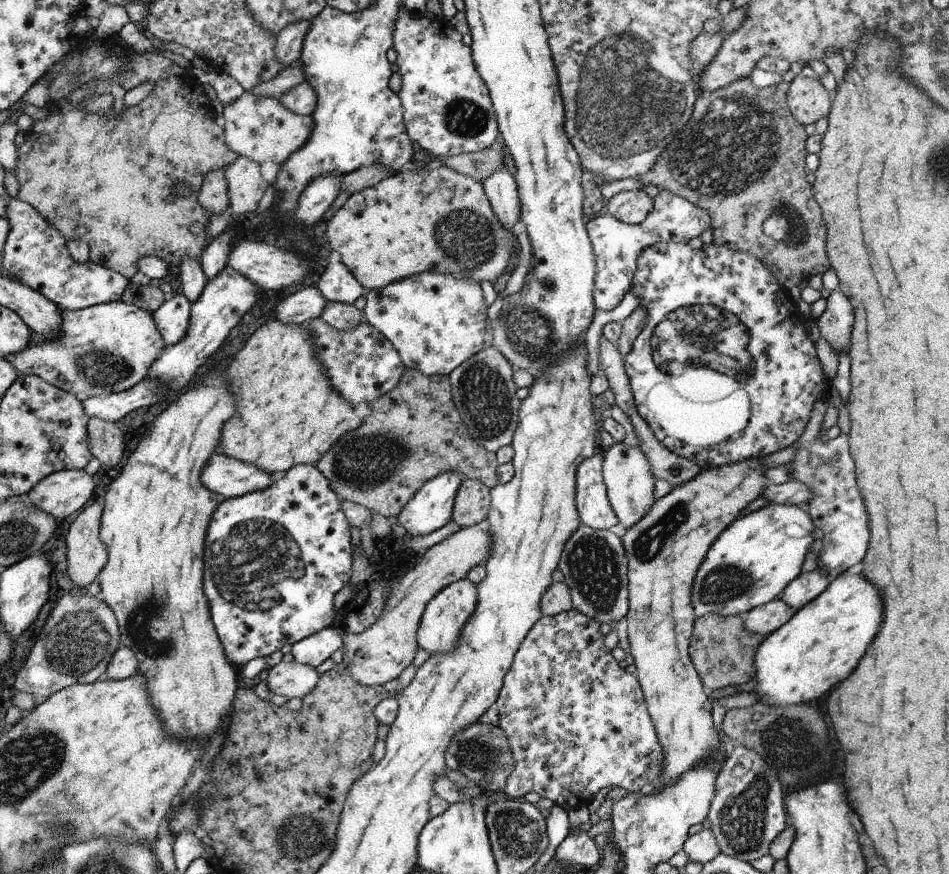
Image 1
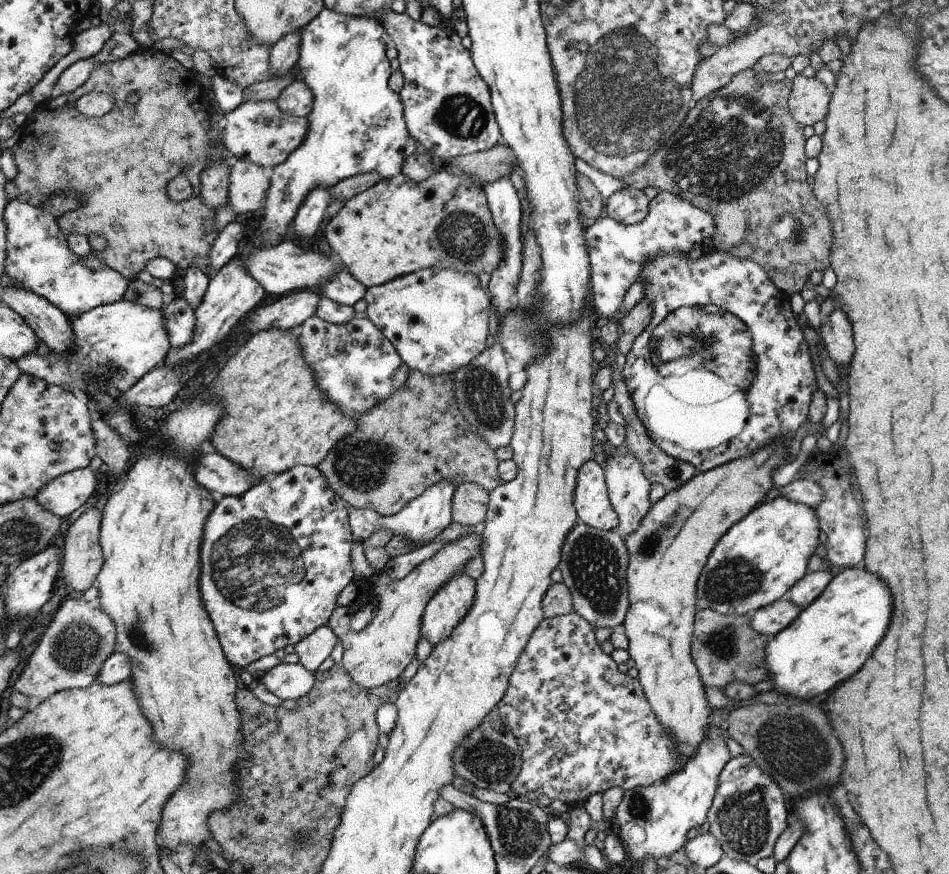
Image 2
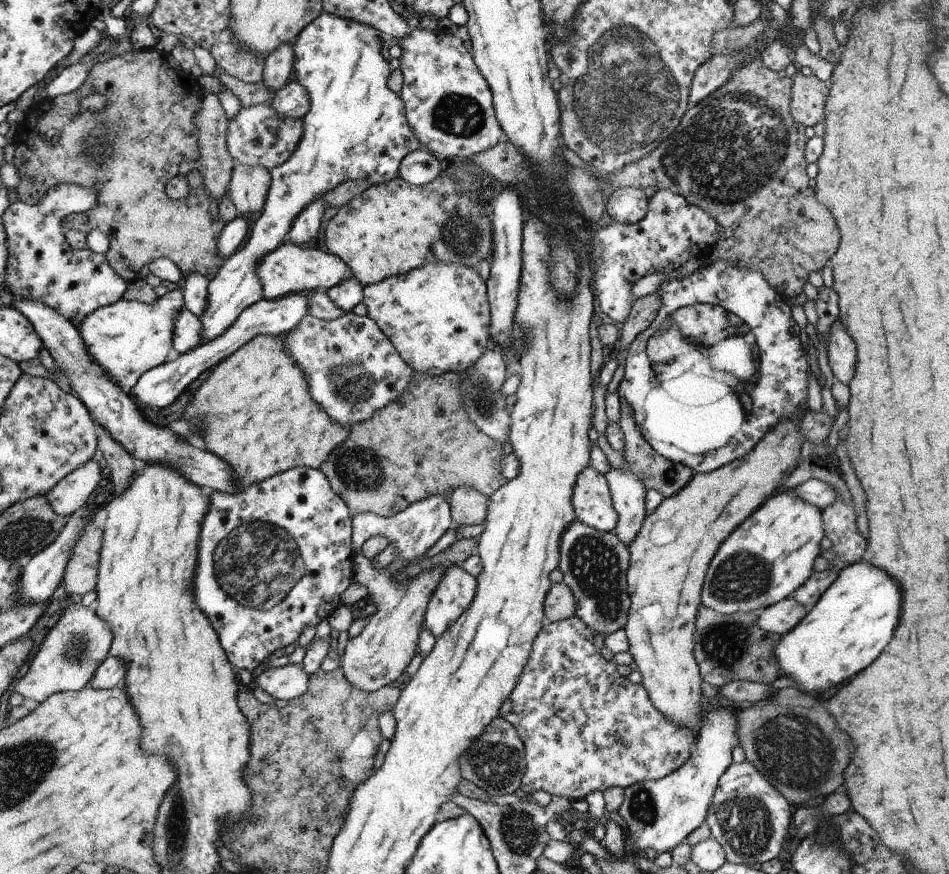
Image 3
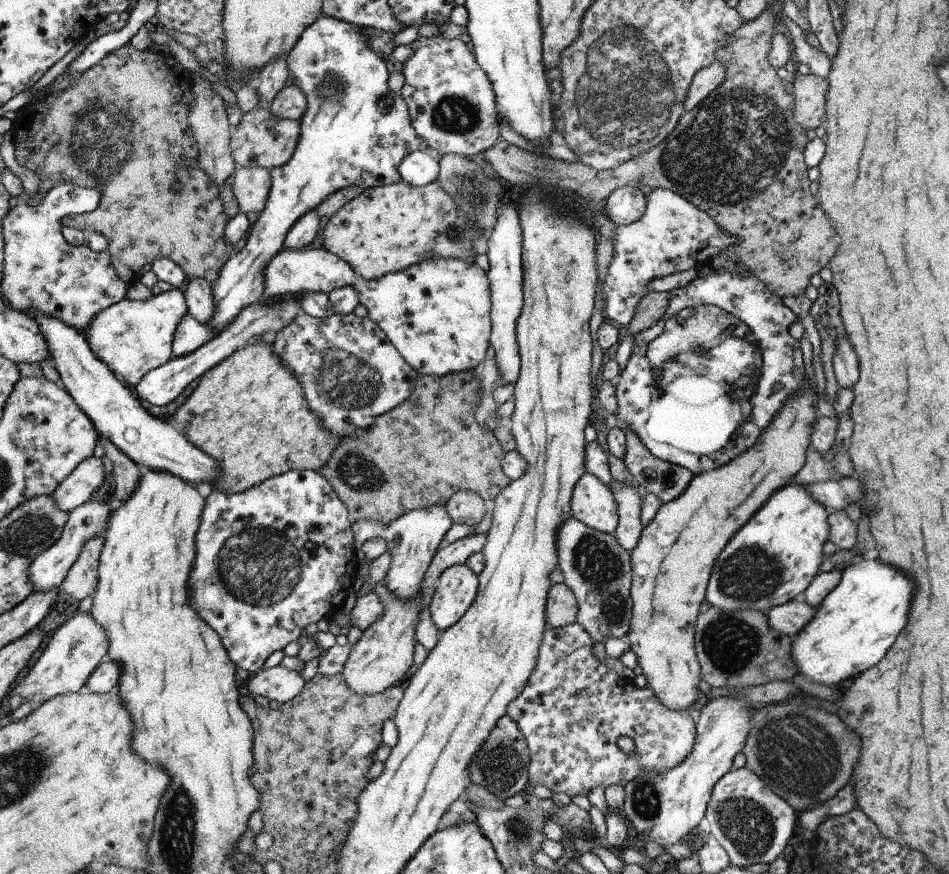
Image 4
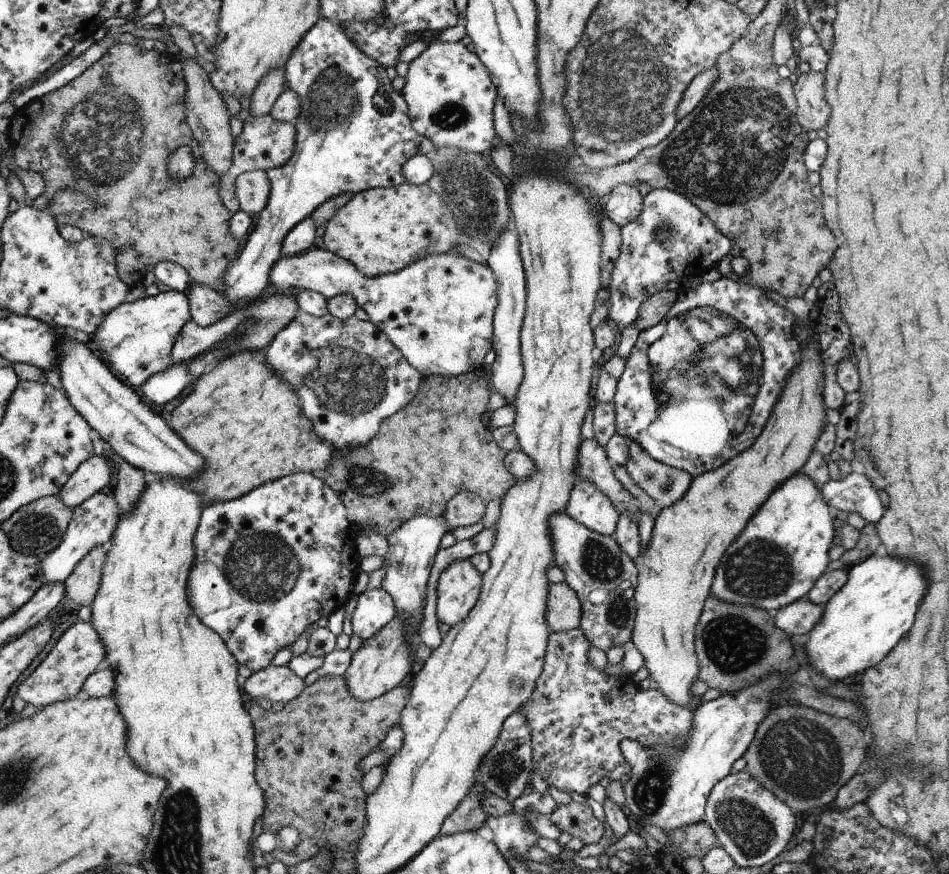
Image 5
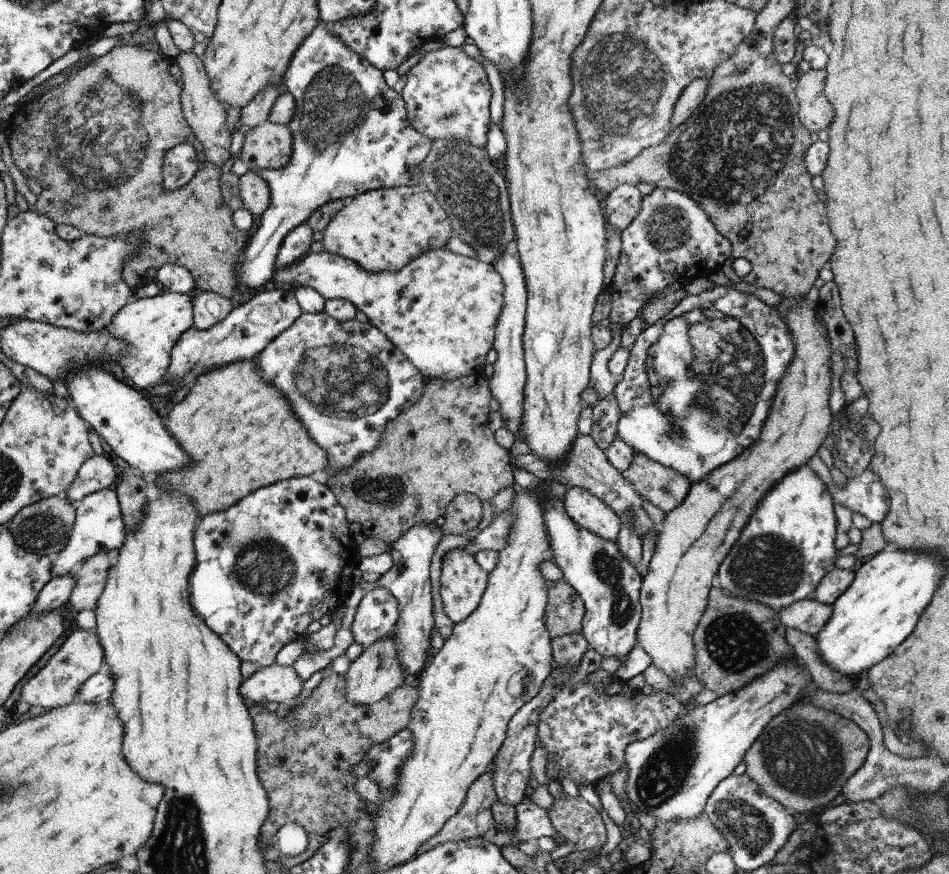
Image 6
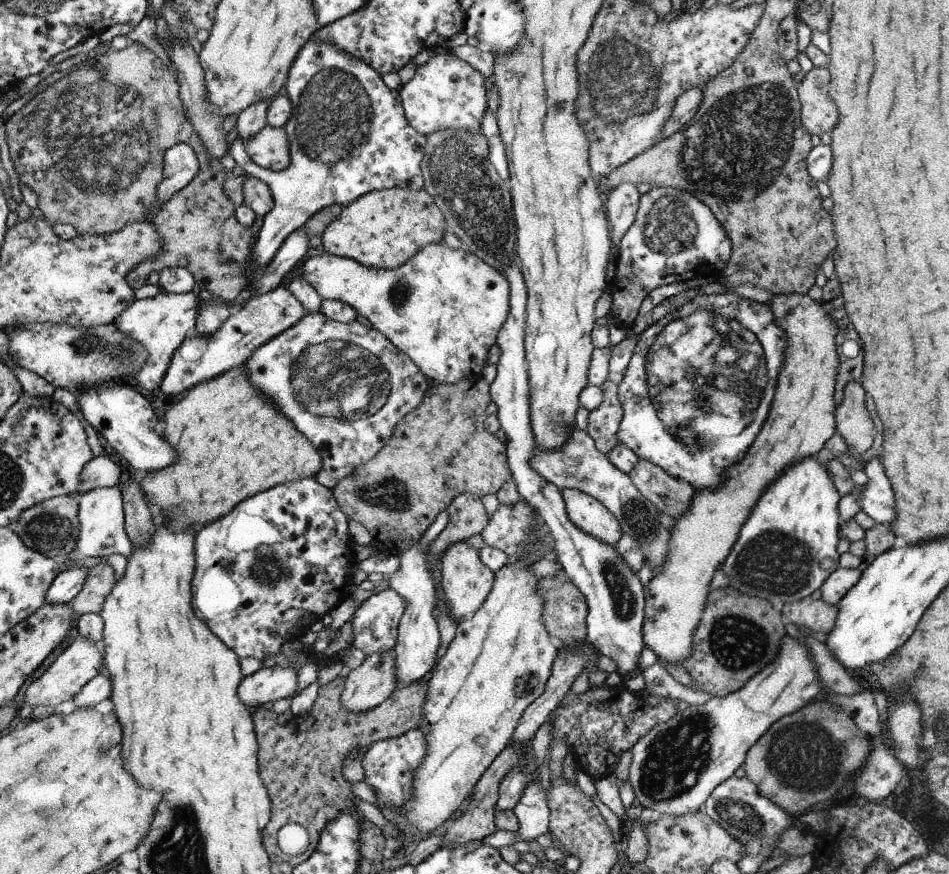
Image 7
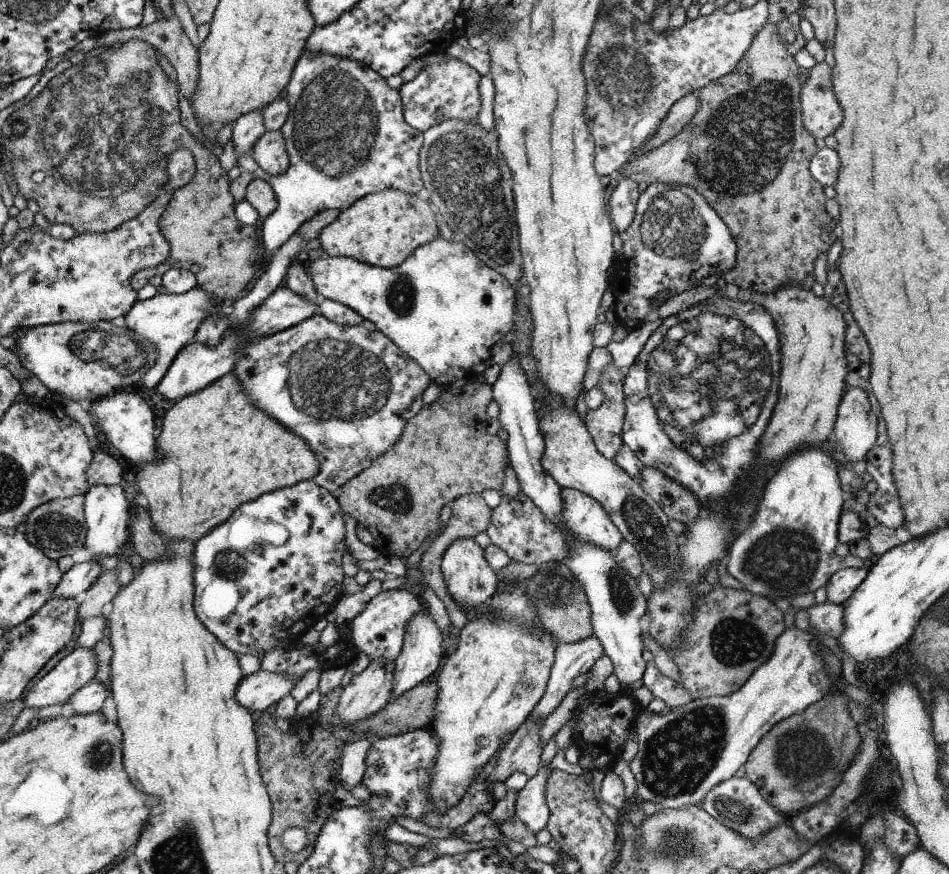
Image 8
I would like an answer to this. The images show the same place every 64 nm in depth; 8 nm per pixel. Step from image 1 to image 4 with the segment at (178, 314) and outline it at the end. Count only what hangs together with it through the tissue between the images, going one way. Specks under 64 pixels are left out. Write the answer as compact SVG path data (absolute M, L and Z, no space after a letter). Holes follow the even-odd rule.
M190 313L184 316L175 332L174 352L176 357L192 354L208 344L214 338L214 330L204 323L198 322Z

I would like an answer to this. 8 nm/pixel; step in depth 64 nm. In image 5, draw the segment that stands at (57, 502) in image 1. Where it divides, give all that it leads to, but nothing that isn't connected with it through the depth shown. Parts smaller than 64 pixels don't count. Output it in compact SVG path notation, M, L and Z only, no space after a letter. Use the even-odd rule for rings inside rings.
M91 456L71 474L70 480L57 496L68 508L76 508L84 500L108 486L113 471L108 467L104 456Z

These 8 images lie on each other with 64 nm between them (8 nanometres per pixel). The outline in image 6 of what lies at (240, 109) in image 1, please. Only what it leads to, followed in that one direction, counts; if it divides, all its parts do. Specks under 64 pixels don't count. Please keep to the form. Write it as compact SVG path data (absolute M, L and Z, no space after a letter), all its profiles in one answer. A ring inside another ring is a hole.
M266 120L256 128L245 129L240 156L236 156L232 173L241 177L248 171L284 168L292 154L292 132L288 125Z

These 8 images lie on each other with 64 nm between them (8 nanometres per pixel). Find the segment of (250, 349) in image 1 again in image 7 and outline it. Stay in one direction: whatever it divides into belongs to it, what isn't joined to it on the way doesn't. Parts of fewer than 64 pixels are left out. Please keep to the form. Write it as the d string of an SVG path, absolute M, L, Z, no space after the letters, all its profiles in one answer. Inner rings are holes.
M238 367L191 388L185 398L172 406L162 423L164 440L176 450L178 462L162 470L139 475L138 484L152 508L154 519L159 515L162 521L166 520L172 532L204 528L204 524L231 513L238 502L285 482L312 478L323 468L319 450L302 432L296 430L286 416L282 416L272 400L258 390L248 380L244 370L238 370Z

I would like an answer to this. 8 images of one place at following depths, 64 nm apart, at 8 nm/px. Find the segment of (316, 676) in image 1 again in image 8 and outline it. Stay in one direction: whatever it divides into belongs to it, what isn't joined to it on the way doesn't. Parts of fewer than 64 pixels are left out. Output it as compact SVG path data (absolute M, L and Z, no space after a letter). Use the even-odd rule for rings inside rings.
M262 669L245 676L238 686L240 704L246 710L270 712L284 696L290 694L295 682L288 674L274 674Z

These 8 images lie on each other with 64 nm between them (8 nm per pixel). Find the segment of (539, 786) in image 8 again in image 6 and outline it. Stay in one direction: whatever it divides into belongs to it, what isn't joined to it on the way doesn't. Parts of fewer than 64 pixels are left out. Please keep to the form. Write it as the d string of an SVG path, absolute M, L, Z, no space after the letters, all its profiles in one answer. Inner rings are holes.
M532 788L529 789L525 798L515 806L517 816L516 832L508 834L508 832L498 831L496 834L487 838L491 844L498 847L515 845L520 842L535 842L539 838L553 838L556 834L554 826L550 822L548 810L544 810L537 804L531 801Z

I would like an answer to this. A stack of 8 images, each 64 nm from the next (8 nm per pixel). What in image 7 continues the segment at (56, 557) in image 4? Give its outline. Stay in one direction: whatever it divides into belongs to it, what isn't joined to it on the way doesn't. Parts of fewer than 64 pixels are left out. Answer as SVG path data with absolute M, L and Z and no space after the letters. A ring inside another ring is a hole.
M118 485L94 488L79 497L80 536L76 540L76 551L84 556L100 556L107 559L112 554L126 558L132 556L133 544L125 528L124 500Z

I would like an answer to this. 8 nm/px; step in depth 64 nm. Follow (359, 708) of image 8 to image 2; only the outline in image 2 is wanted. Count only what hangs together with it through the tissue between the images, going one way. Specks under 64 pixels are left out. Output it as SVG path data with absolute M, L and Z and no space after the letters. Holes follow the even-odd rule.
M479 530L462 536L460 540L448 541L444 548L416 566L406 577L392 580L384 570L378 571L370 565L362 543L356 541L354 574L359 583L373 579L371 590L378 601L375 618L372 618L366 629L341 637L344 652L340 664L356 684L366 690L375 689L396 680L404 672L406 666L417 656L423 612L428 602L452 576L464 572L464 566L479 555L480 544L482 537Z

